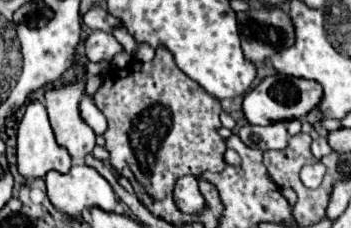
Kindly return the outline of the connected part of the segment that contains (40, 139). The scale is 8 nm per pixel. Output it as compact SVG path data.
M31 101L27 105L27 111L23 115L23 121L19 123L19 135L17 135L17 169L19 175L25 179L43 179L49 171L67 173L71 169L71 157L65 149L59 149L55 145L55 135L51 133L47 109L39 101Z

